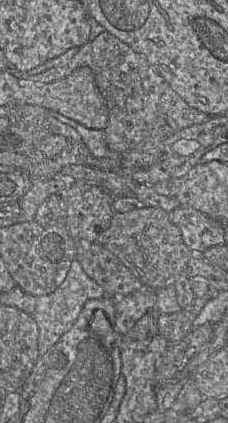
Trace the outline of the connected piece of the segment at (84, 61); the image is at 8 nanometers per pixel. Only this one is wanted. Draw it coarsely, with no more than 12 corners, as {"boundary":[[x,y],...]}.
{"boundary":[[104,31],[65,65],[88,67],[108,109],[110,150],[134,150],[209,120],[140,54]]}

